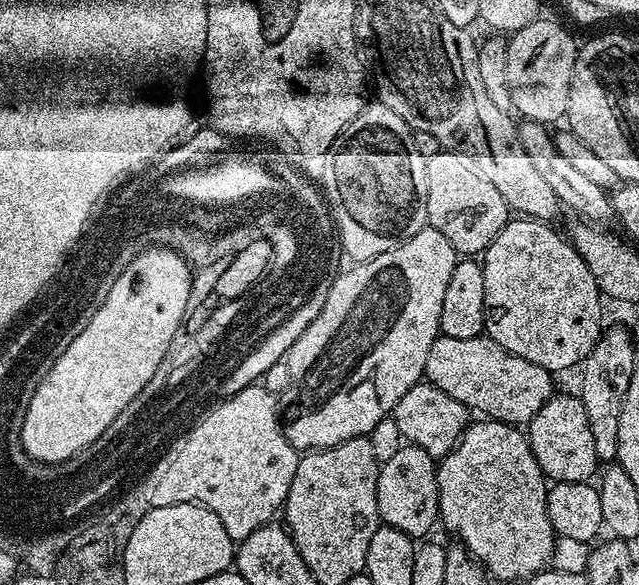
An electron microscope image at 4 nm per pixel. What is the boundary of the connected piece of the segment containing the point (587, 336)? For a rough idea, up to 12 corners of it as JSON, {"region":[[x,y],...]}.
{"region":[[511,218],[482,253],[486,335],[552,374],[605,327],[570,239]]}

